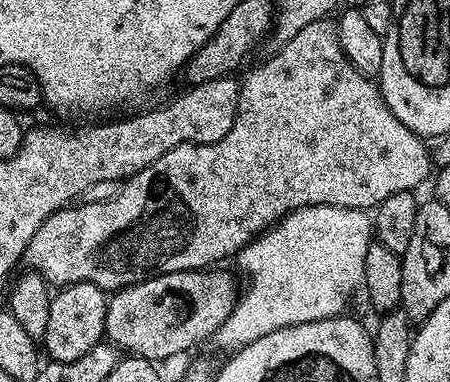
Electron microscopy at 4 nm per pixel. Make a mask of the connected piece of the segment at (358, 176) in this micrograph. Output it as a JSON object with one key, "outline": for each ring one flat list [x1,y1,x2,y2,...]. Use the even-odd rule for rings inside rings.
{"outline":[[329,18,315,20,315,24,307,24,303,32,291,36,291,40,280,43,278,54,273,54,262,66,257,66,246,78,240,79,241,91,239,92,239,104,235,124,231,124,231,132,223,136,215,144,203,144,196,146,190,142,179,144,171,148,169,152,163,152,155,164,147,164,143,172,126,178,120,183,119,189,108,202,82,201,80,204,70,204,56,210,31,236,31,240,25,249,24,265,32,273,41,274,50,287,60,288,70,286,76,282,90,282,106,292,116,292,125,286,136,282,142,282,148,278,154,278,167,272,183,272,184,270,203,270,216,267,224,258,232,259,257,235,268,230,269,227,282,221,293,210,304,206,338,206,339,208,351,208,352,210,372,211,387,196,395,196,399,192,413,192,421,181,428,179,431,174,431,150,423,141,422,135,411,132,401,123,387,108,385,98,381,94,378,83,372,77,360,74,347,60,343,48,339,44,336,21]]}

